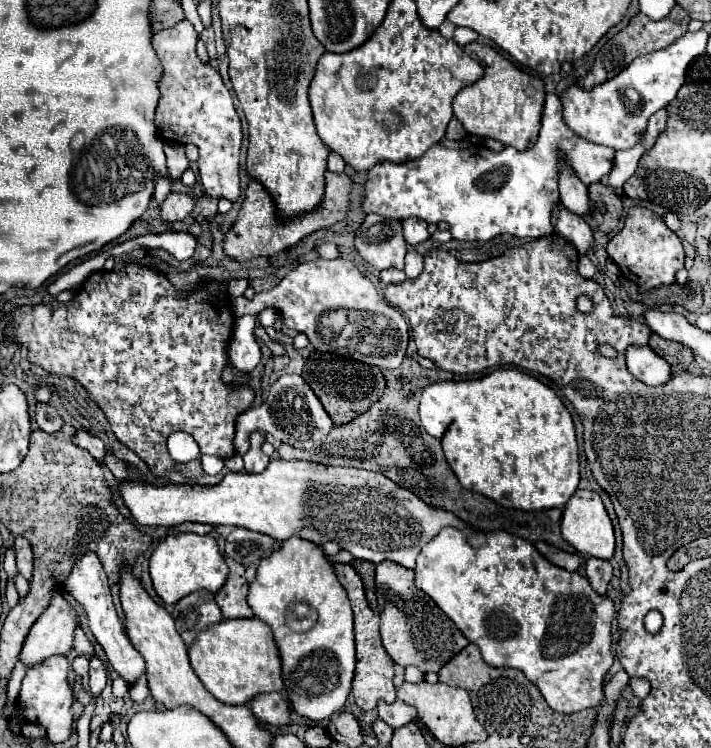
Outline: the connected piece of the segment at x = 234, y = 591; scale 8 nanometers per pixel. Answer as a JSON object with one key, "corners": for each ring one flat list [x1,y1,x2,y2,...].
{"corners":[[228,556,224,560,230,568,230,576,222,590,218,592,218,596,214,598,218,608,222,610,222,618,226,620,254,618,254,612,248,604,248,584,244,578,244,566,238,564,236,560,230,560]]}

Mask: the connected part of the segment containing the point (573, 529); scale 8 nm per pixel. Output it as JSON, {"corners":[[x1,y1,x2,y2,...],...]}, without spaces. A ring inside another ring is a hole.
{"corners":[[576,490,562,512,562,538,576,548,576,552,608,560,614,554,614,528,602,498,592,490]]}

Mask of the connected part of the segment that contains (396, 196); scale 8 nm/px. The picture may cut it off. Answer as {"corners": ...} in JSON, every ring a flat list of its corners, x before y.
{"corners":[[556,94,546,96,546,106,542,112,542,126,538,140,532,148,520,152,516,148,506,146,500,152,494,152,490,148,480,148,478,154,470,150,448,150,440,144,434,144,424,156,394,164,394,162,380,162,374,168,368,170,366,180,366,200,364,210,384,216,384,218,420,218,428,224,448,222,452,238,466,240,466,242,488,242,500,234,510,234,518,238,542,238,546,234,552,234,550,216,552,210,560,204,560,192,558,192,558,178,562,170,562,162,570,166,576,178,580,178,584,184,600,182,612,168,614,160,614,148,598,146,594,142,582,140,576,132,570,132,568,124,562,120,562,104]]}

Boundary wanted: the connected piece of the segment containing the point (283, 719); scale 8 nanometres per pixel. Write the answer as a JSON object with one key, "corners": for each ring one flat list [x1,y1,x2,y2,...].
{"corners":[[278,692,260,694,250,702,254,716,270,726,286,726,290,722,290,706]]}

